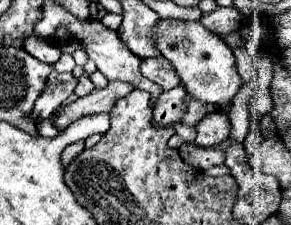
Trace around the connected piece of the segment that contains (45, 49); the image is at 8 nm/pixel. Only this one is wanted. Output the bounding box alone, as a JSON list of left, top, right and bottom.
[23,36,61,65]

